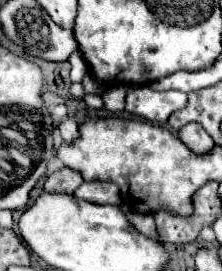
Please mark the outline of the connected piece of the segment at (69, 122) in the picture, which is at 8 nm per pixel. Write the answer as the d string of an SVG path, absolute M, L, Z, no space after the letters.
M69 116L59 124L59 132L61 132L63 142L73 142L73 140L77 140L77 136L79 136L79 128L77 128L75 120L69 118Z

